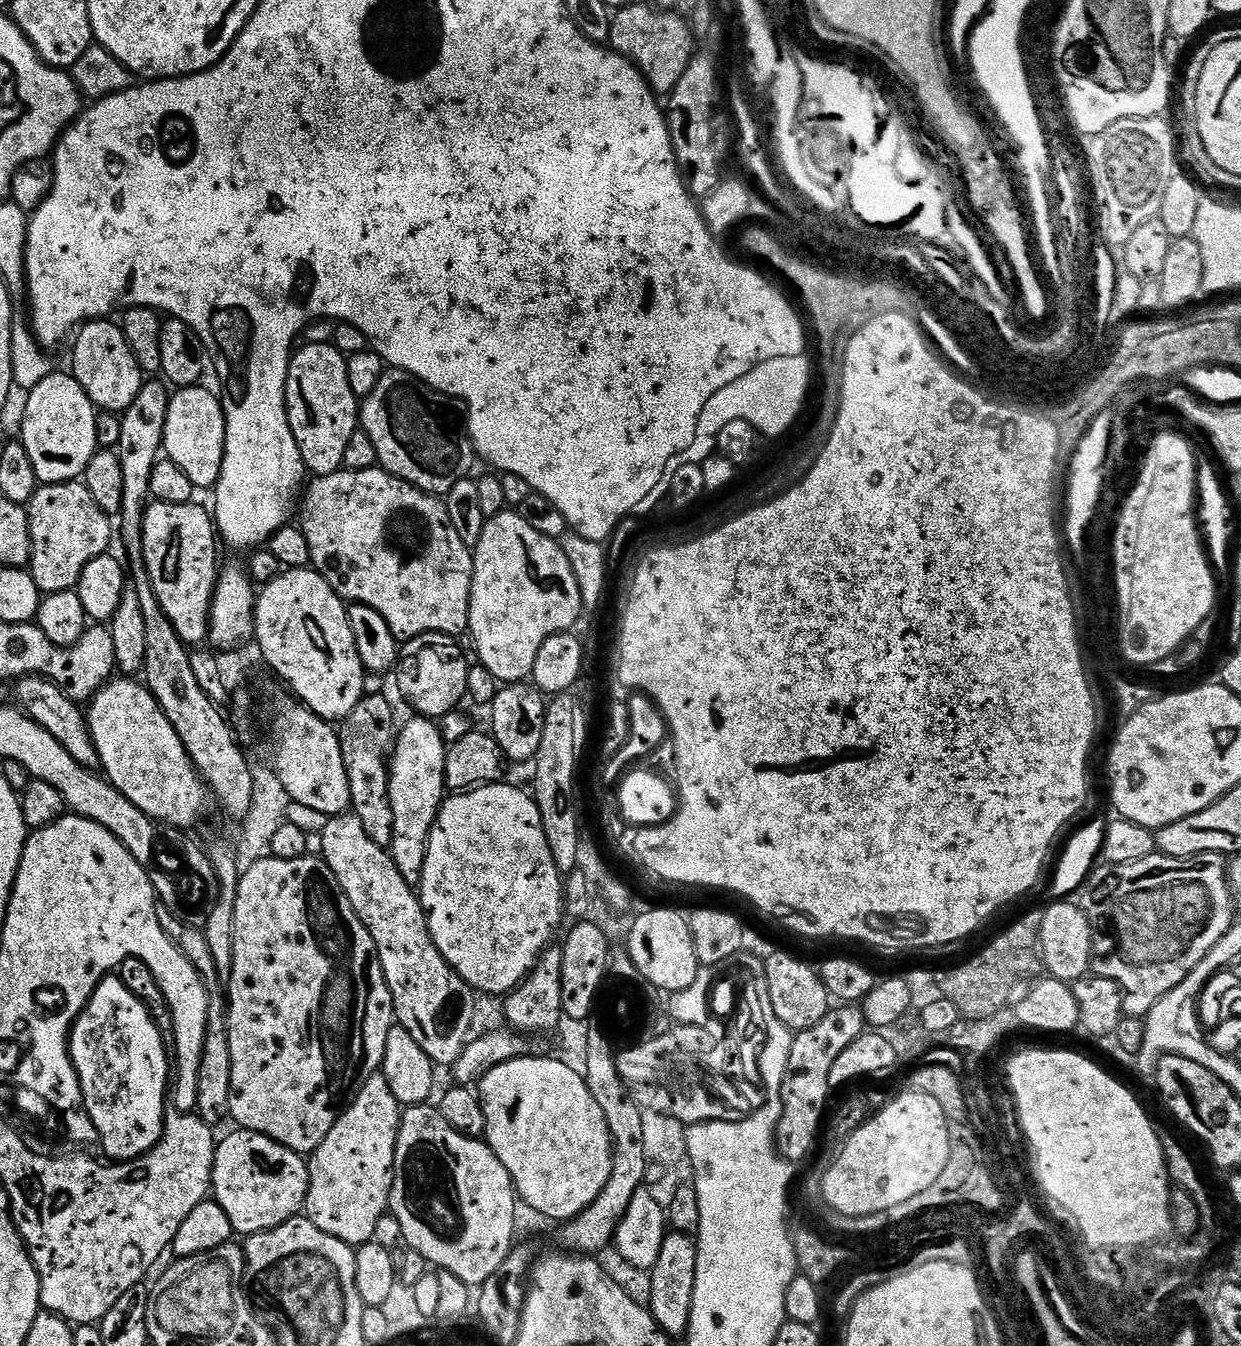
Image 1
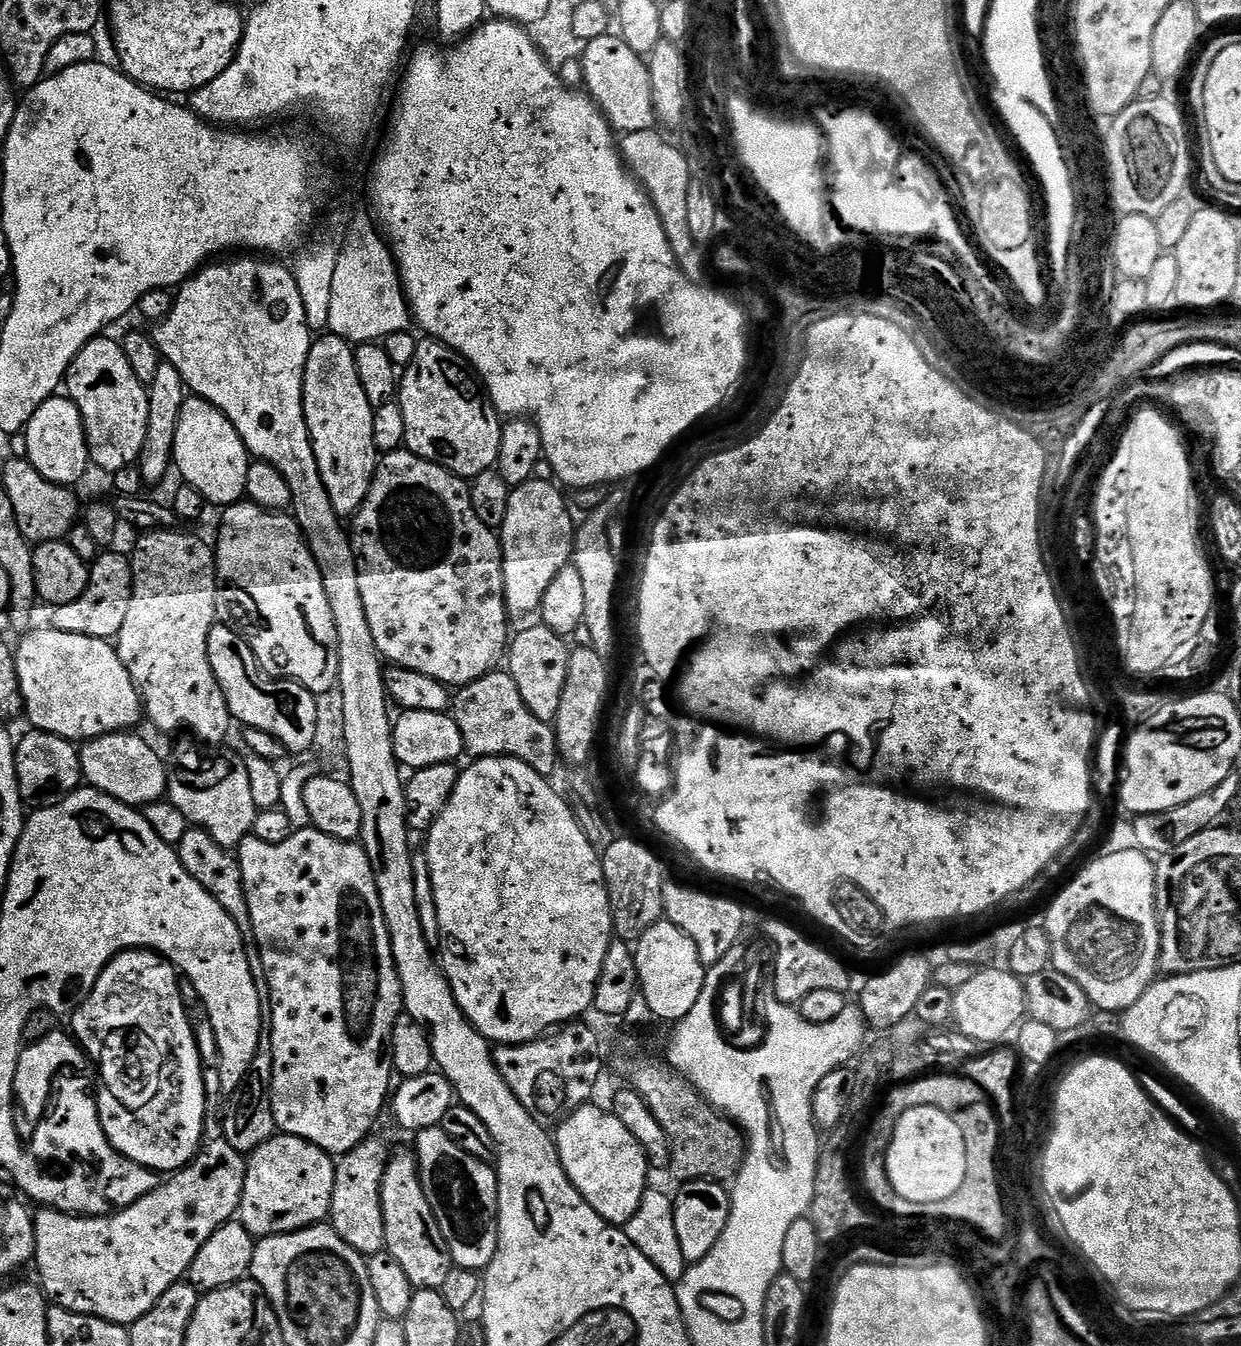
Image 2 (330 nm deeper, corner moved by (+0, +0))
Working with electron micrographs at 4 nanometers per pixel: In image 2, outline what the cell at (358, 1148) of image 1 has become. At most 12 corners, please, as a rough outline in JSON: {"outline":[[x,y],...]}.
{"outline":[[364,1140],[335,1161],[330,1227],[367,1258],[385,1251],[390,1148]]}

